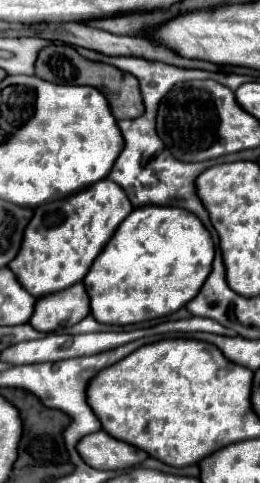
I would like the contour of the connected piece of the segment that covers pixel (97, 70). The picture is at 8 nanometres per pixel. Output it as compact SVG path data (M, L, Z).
M50 44L50 46L42 48L38 52L38 58L36 58L36 72L34 74L38 78L54 82L54 84L88 84L88 86L94 86L98 90L104 90L104 96L108 98L112 112L116 114L118 120L138 118L144 112L144 102L140 96L138 80L132 74L122 72L120 68L114 68L114 66L104 64L104 62L86 60L70 44Z

